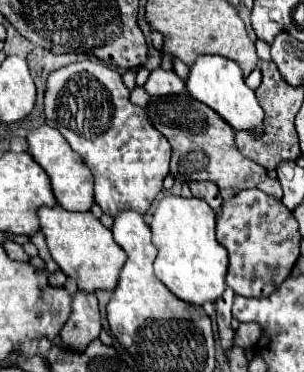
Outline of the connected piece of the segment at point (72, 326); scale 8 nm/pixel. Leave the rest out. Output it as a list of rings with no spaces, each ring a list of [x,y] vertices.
[[[76,291],[72,295],[72,315],[62,329],[64,349],[82,353],[102,330],[98,300],[95,293]]]

